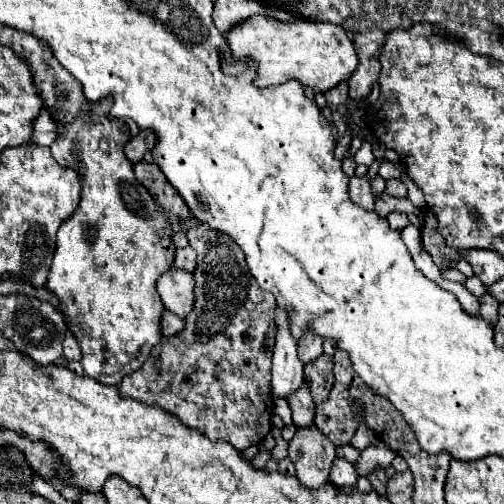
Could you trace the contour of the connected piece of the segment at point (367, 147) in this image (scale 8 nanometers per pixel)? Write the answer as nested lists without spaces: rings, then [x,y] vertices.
[[[363,142],[361,144],[361,148],[357,150],[357,154],[355,154],[355,158],[353,158],[357,164],[365,164],[365,166],[371,166],[373,164],[373,152],[371,152],[371,144],[369,142]]]

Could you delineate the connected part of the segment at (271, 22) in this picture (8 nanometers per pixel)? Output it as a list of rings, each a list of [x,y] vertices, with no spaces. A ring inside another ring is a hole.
[[[251,16],[241,24],[235,24],[227,34],[227,46],[233,56],[233,62],[221,60],[221,70],[227,76],[241,76],[245,68],[245,58],[257,64],[257,86],[275,86],[287,80],[297,80],[303,86],[313,88],[313,92],[325,92],[337,86],[341,80],[347,80],[357,68],[357,52],[353,42],[347,38],[345,30],[337,24],[310,20],[293,20],[281,22],[271,16]]]

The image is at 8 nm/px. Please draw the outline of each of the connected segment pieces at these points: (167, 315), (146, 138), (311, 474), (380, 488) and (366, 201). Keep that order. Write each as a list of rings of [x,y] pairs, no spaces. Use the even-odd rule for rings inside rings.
[[[163,310],[163,316],[161,316],[161,332],[163,336],[173,336],[175,332],[181,330],[181,320],[179,316],[171,314],[169,310]]]
[[[139,132],[139,136],[135,136],[135,138],[131,138],[127,144],[125,144],[125,156],[133,162],[133,164],[137,164],[141,158],[143,158],[143,154],[149,150],[149,144],[153,144],[153,136],[149,136],[149,132]]]
[[[317,426],[297,430],[289,442],[289,458],[295,464],[297,478],[305,488],[321,488],[329,482],[329,470],[335,460],[335,446],[321,434]]]
[[[377,470],[377,472],[373,472],[371,476],[369,476],[369,480],[371,480],[371,484],[373,484],[373,490],[377,492],[377,494],[381,494],[381,496],[385,496],[387,494],[387,476],[385,476],[385,472],[383,470]]]
[[[371,170],[365,174],[365,176],[353,176],[351,180],[349,180],[349,194],[351,194],[351,198],[357,202],[357,204],[361,204],[361,206],[365,206],[365,208],[373,208],[375,206],[375,196],[373,196],[373,192],[371,192],[371,182],[373,182],[373,178],[375,178],[377,174],[373,174]]]

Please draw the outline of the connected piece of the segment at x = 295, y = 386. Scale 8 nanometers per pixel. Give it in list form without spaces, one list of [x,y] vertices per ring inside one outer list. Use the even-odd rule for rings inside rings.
[[[277,308],[277,342],[273,348],[273,396],[291,396],[303,386],[303,362],[297,358],[297,342],[289,336],[285,312]]]

